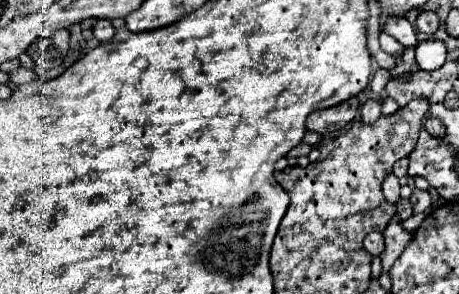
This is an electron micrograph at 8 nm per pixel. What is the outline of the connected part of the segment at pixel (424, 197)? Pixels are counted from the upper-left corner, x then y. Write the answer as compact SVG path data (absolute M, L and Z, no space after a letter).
M413 188L409 200L411 200L411 204L413 204L415 214L417 214L417 212L425 212L425 210L431 206L431 196L429 196L429 192L419 190L419 188Z

